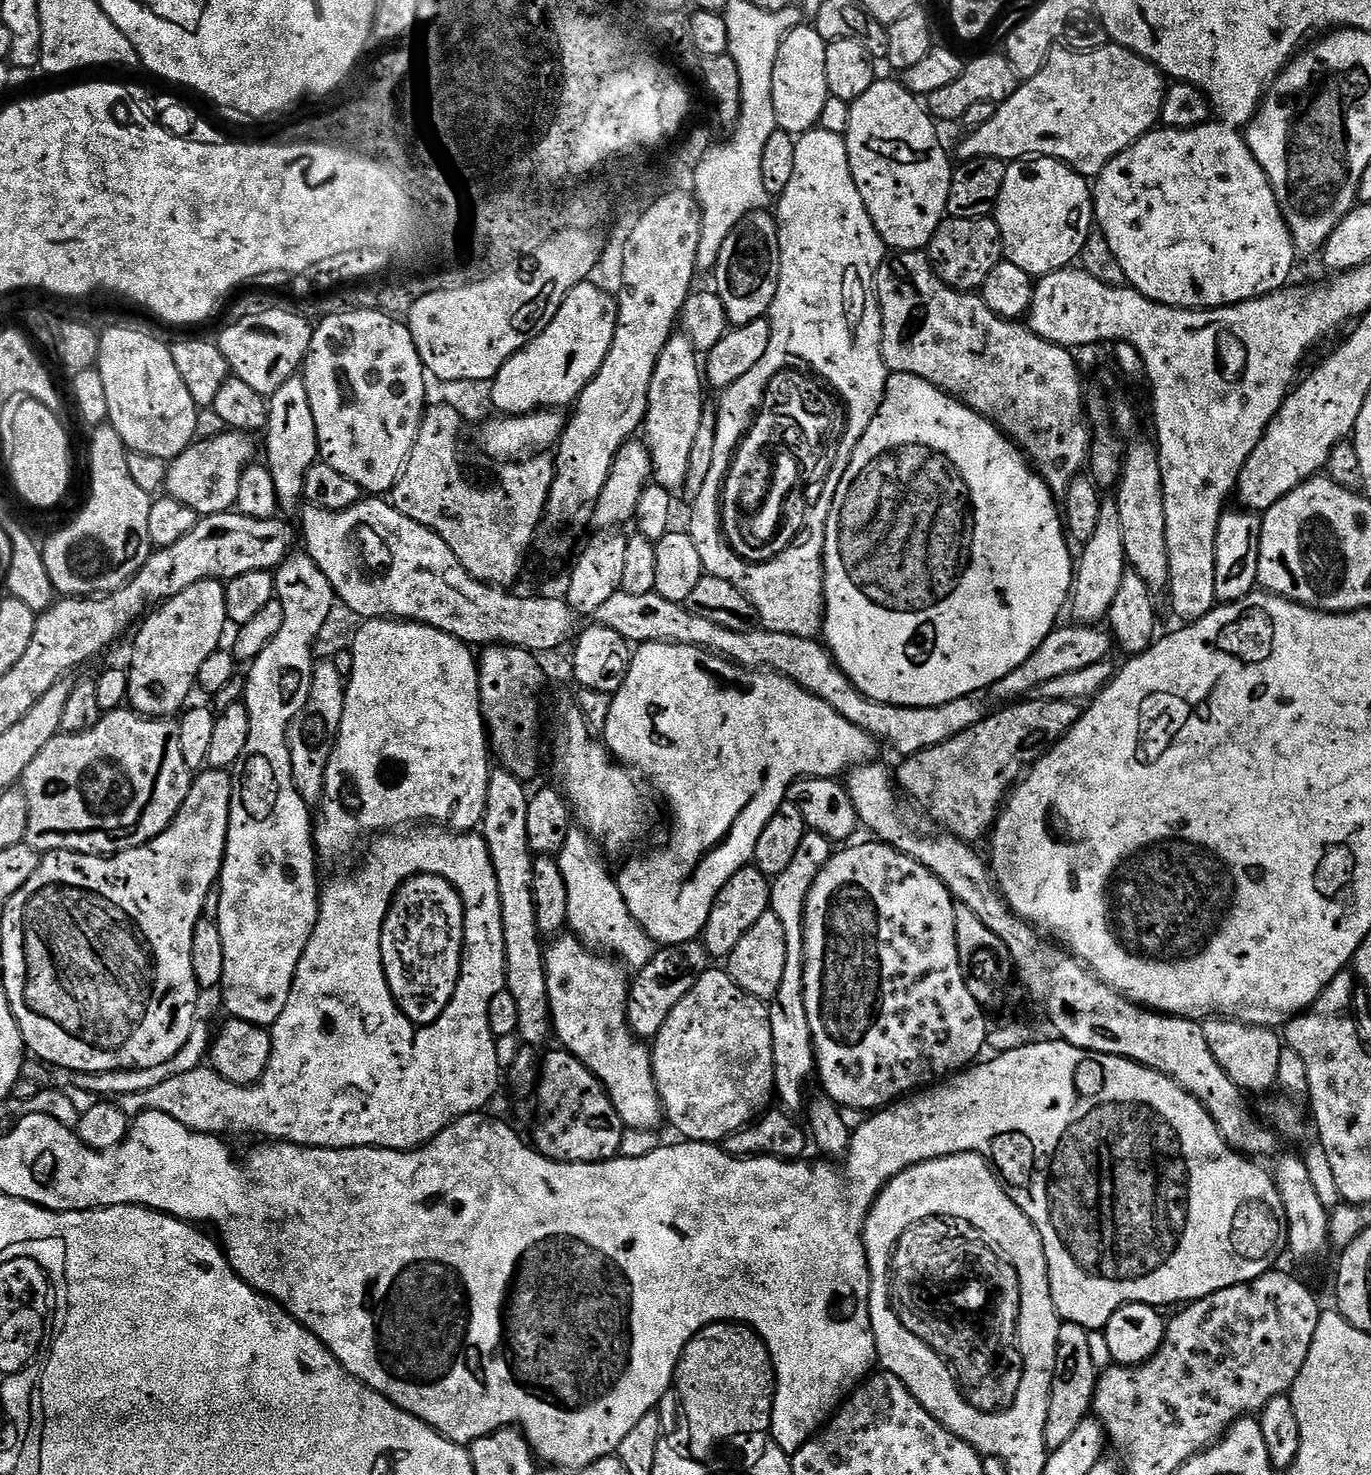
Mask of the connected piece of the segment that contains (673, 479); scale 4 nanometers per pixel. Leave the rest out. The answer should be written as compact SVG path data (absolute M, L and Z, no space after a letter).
M683 334L672 335L666 346L662 346L662 354L658 354L658 366L654 366L654 378L650 378L648 413L642 425L642 440L648 445L652 459L652 480L671 494L683 489L686 470L690 470L690 450L694 446L694 437L698 435L698 425L702 422L706 407L704 388L706 389L706 380L702 375L702 360L692 345L692 340Z

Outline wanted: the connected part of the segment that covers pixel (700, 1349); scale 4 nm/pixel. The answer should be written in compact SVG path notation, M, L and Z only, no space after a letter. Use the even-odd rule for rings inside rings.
M708 1324L684 1347L676 1367L675 1383L683 1392L691 1421L694 1454L704 1458L712 1442L769 1433L776 1397L776 1371L764 1339L747 1324Z

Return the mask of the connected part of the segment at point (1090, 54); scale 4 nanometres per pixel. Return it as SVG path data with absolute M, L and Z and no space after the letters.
M1109 42L1091 50L1057 46L1046 58L1042 70L1034 78L1023 81L1016 93L998 105L990 122L967 133L968 137L960 144L959 159L998 158L1011 162L1030 156L1049 156L1069 164L1085 178L1095 178L1115 156L1157 127L1165 91L1164 73L1121 44Z

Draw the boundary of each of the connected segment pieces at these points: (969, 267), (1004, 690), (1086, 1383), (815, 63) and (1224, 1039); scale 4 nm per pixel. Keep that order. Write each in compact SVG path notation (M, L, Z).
M948 216L938 226L934 238L928 243L926 255L932 262L932 268L951 288L959 292L975 293L983 289L990 270L998 266L1004 256L1004 243L1000 241L1000 228L995 219L954 218Z
M1057 626L1030 658L1022 662L1006 678L1002 678L997 684L992 685L990 695L1000 702L1020 702L1025 699L1035 688L1043 689L1048 685L1051 679L1060 678L1064 674L1070 674L1072 671L1084 670L1100 661L1109 659L1108 651L1113 651L1114 641L1107 631L1100 626L1072 626L1076 628L1063 628Z
M1061 1323L1058 1330L1058 1354L1054 1366L1054 1382L1050 1394L1050 1408L1046 1410L1046 1447L1049 1452L1063 1446L1078 1426L1089 1419L1098 1373L1090 1358L1089 1329L1077 1324Z
M802 22L782 38L778 46L778 58L774 58L774 114L779 131L797 138L812 131L822 118L822 106L828 101L826 86L826 50L829 41L818 34L815 26Z
M1209 1018L1203 1021L1203 1026L1206 1042L1210 1045L1210 1054L1214 1054L1218 1066L1226 1070L1226 1074L1240 1087L1241 1092L1268 1092L1277 1087L1282 1076L1280 1059L1285 1052L1279 1031L1223 1018Z

